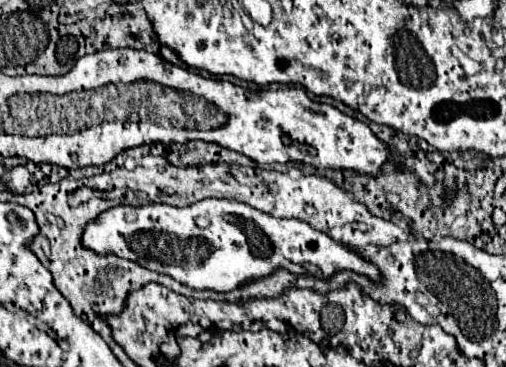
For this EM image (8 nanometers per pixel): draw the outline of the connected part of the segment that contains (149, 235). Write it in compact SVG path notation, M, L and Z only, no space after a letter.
M202 199L188 207L150 203L142 207L118 205L102 211L84 227L82 247L98 255L116 255L150 271L166 273L192 289L232 291L248 279L266 277L278 267L296 275L328 279L338 269L380 279L378 269L298 219L278 219L234 199Z

